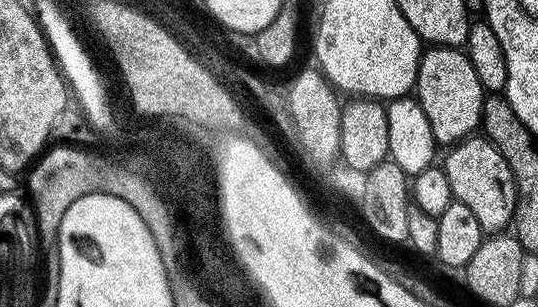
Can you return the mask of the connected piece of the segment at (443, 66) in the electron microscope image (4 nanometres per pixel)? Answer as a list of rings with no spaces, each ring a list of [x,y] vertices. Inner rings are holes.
[[[434,45],[421,56],[415,97],[423,112],[427,112],[427,120],[431,120],[431,132],[438,147],[452,148],[481,126],[487,91],[479,84],[479,76],[475,76],[475,68],[464,49]]]

